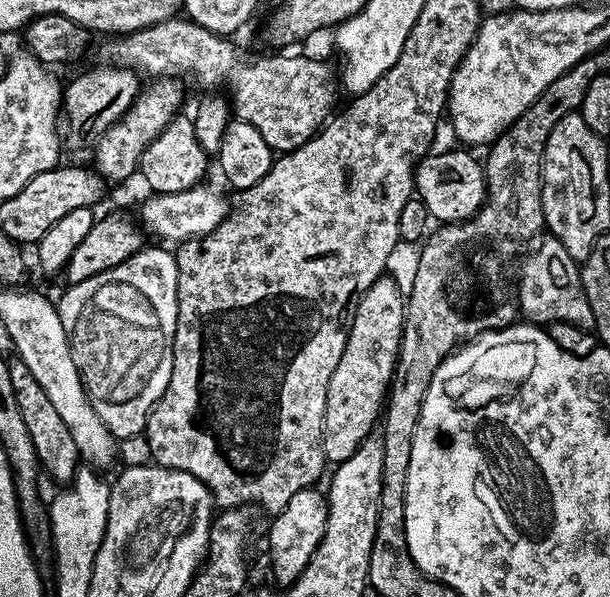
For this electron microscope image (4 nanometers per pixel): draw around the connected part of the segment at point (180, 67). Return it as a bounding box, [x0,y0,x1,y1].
[110,18,336,154]

